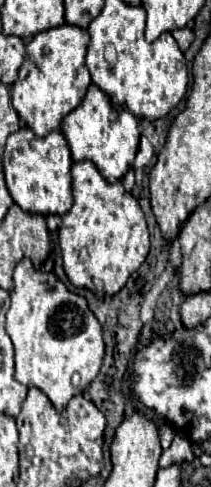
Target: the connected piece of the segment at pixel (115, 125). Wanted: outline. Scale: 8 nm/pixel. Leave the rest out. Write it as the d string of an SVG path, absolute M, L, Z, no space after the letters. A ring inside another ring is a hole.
M90 86L82 104L64 118L60 132L68 142L72 160L92 162L98 168L98 172L104 176L104 180L110 184L122 180L126 172L134 166L134 158L138 152L138 138L140 138L138 120L126 110L116 110L110 104L108 96L96 86Z

